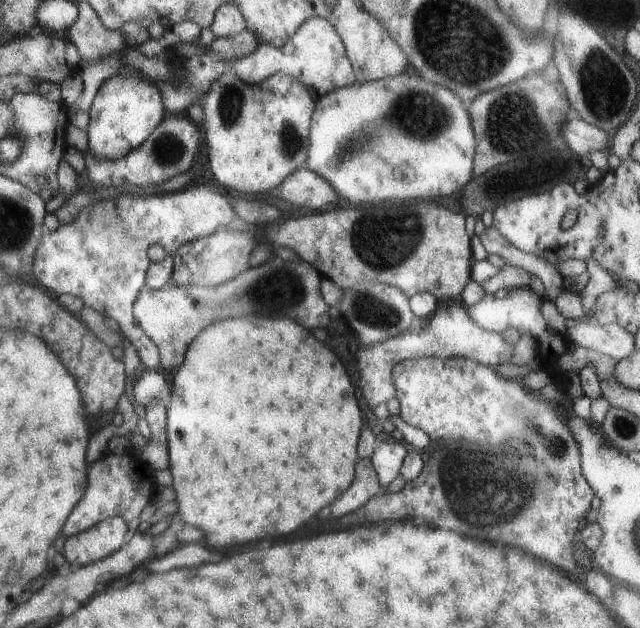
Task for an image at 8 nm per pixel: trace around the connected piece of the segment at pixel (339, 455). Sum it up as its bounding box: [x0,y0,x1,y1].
[169,315,363,547]

